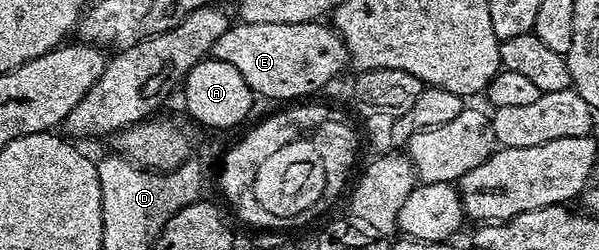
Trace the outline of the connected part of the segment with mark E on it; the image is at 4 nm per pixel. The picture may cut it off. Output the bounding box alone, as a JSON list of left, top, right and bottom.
[210,22,349,102]

